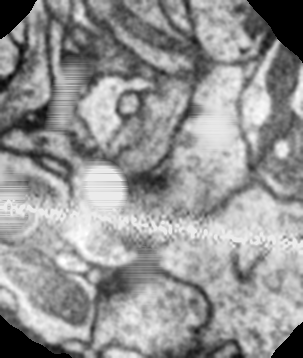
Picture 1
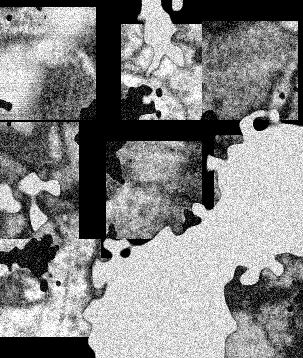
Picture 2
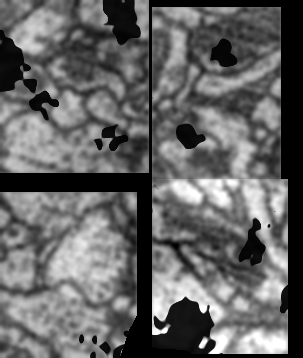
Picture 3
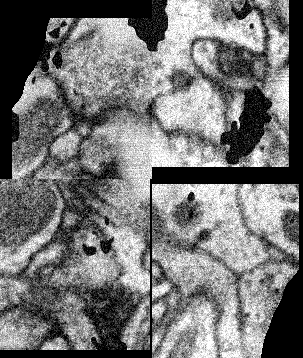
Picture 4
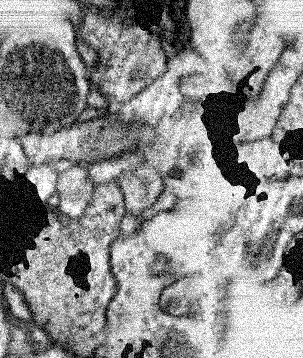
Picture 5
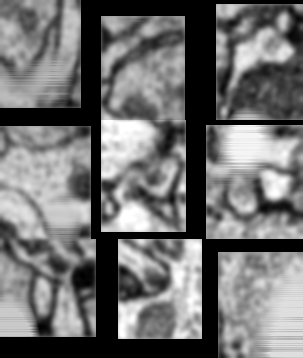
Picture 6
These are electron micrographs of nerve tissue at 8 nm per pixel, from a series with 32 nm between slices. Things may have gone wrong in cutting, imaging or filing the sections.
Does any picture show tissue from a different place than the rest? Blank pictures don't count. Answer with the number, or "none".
3

